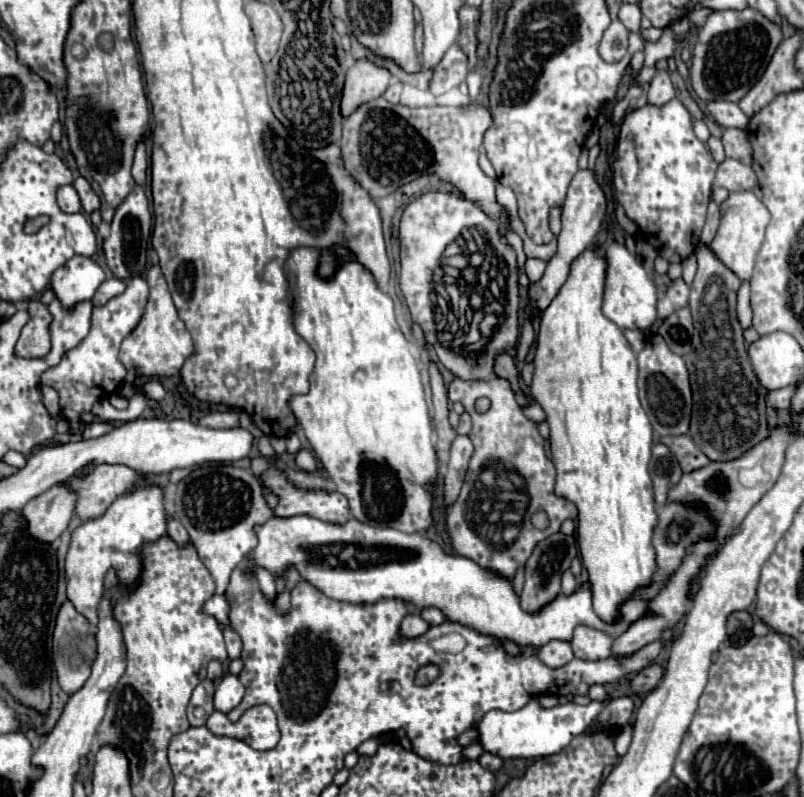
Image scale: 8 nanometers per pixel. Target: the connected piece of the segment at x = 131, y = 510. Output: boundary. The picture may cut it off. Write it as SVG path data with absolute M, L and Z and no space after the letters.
M139 487L133 493L121 495L105 515L85 521L73 531L71 547L67 553L67 599L73 607L87 617L91 625L97 625L97 605L103 595L103 577L109 567L115 567L121 585L135 587L139 579L139 553L137 547L145 541L155 541L167 533L167 509L163 503L163 491L159 487Z

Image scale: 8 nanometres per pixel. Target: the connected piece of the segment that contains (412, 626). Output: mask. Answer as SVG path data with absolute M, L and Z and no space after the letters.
M409 613L409 615L403 619L403 623L401 623L401 633L403 633L405 637L419 637L419 635L423 635L427 629L429 629L429 623L423 621L419 615L411 615L411 613Z

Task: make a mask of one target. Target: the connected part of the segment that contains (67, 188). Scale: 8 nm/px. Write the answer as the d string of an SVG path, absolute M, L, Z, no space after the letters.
M63 185L57 191L57 203L65 213L79 213L81 211L81 201L73 185Z

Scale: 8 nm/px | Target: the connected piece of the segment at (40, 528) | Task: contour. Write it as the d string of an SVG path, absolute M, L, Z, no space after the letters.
M55 483L23 507L27 517L27 535L39 541L55 541L75 515L77 493L67 483Z

